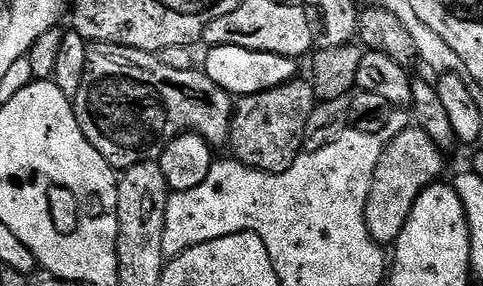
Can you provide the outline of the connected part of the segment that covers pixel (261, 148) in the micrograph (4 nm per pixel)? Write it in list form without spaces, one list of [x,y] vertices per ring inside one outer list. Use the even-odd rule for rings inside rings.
[[[297,78],[258,94],[239,97],[232,109],[231,155],[259,172],[290,170],[304,148],[306,122],[310,122],[310,114],[314,114],[317,103],[308,78]]]

